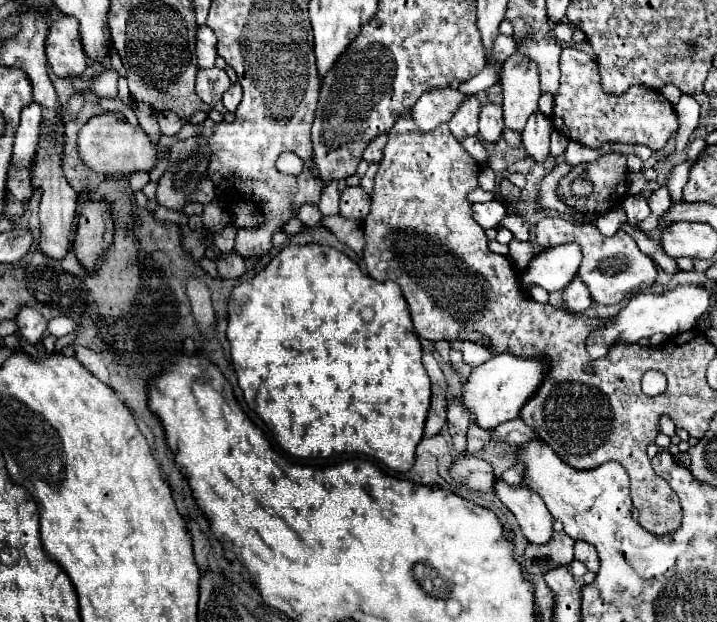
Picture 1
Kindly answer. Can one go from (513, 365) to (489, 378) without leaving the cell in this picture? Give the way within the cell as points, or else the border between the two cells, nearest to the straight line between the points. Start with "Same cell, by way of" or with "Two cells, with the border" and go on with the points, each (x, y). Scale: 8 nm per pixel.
Same cell, by way of (501, 372)

